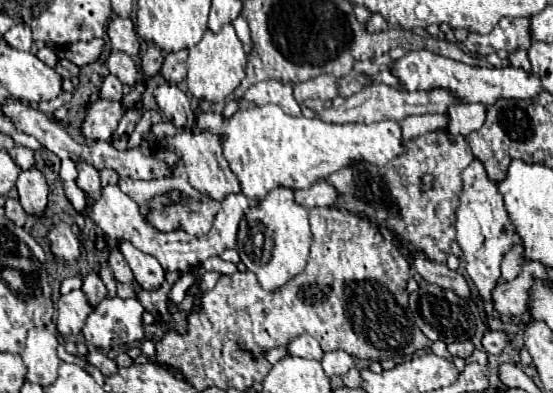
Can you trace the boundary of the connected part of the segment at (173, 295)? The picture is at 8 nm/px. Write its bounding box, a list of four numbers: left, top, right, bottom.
[169,272,197,304]

